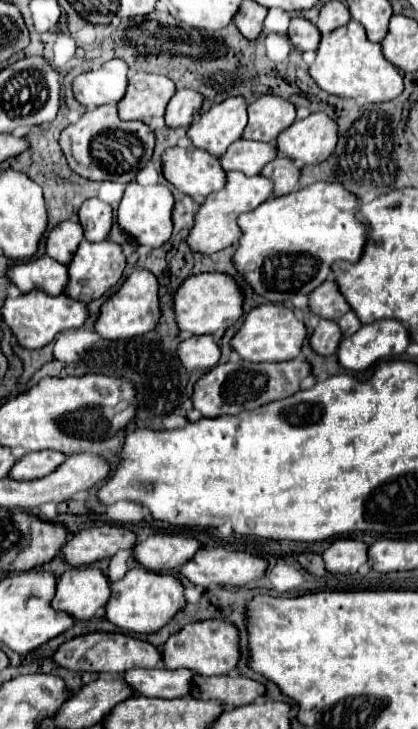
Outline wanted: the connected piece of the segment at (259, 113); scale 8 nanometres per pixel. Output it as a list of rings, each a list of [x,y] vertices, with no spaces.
[[[259,96],[247,108],[249,122],[243,130],[245,140],[273,142],[279,132],[283,132],[295,122],[295,106],[279,96]]]

